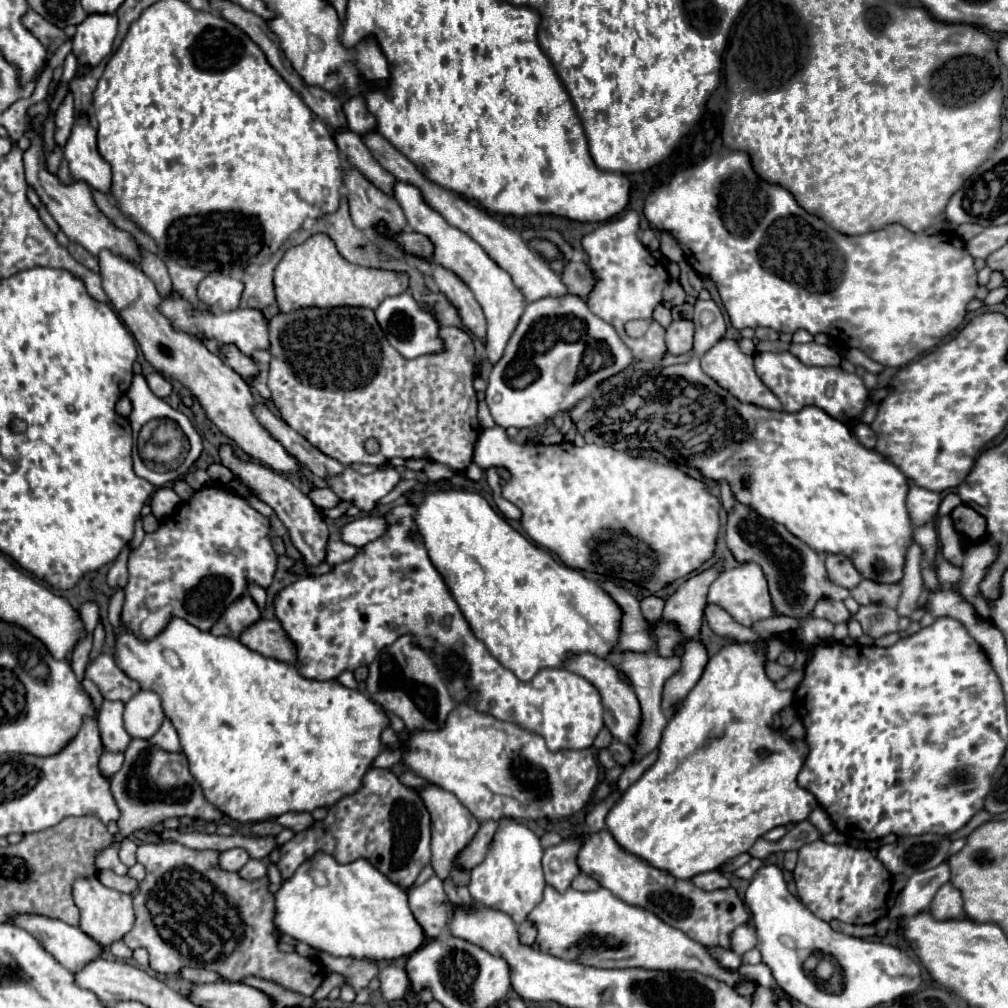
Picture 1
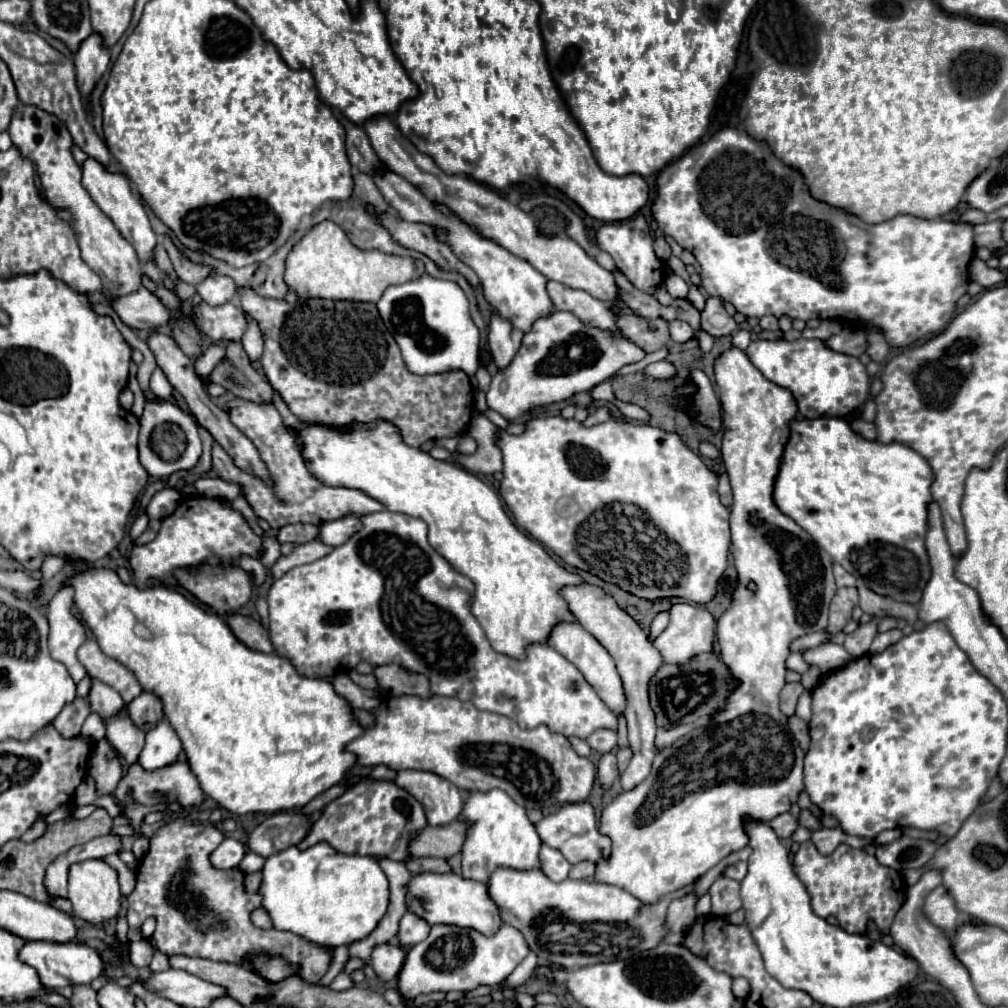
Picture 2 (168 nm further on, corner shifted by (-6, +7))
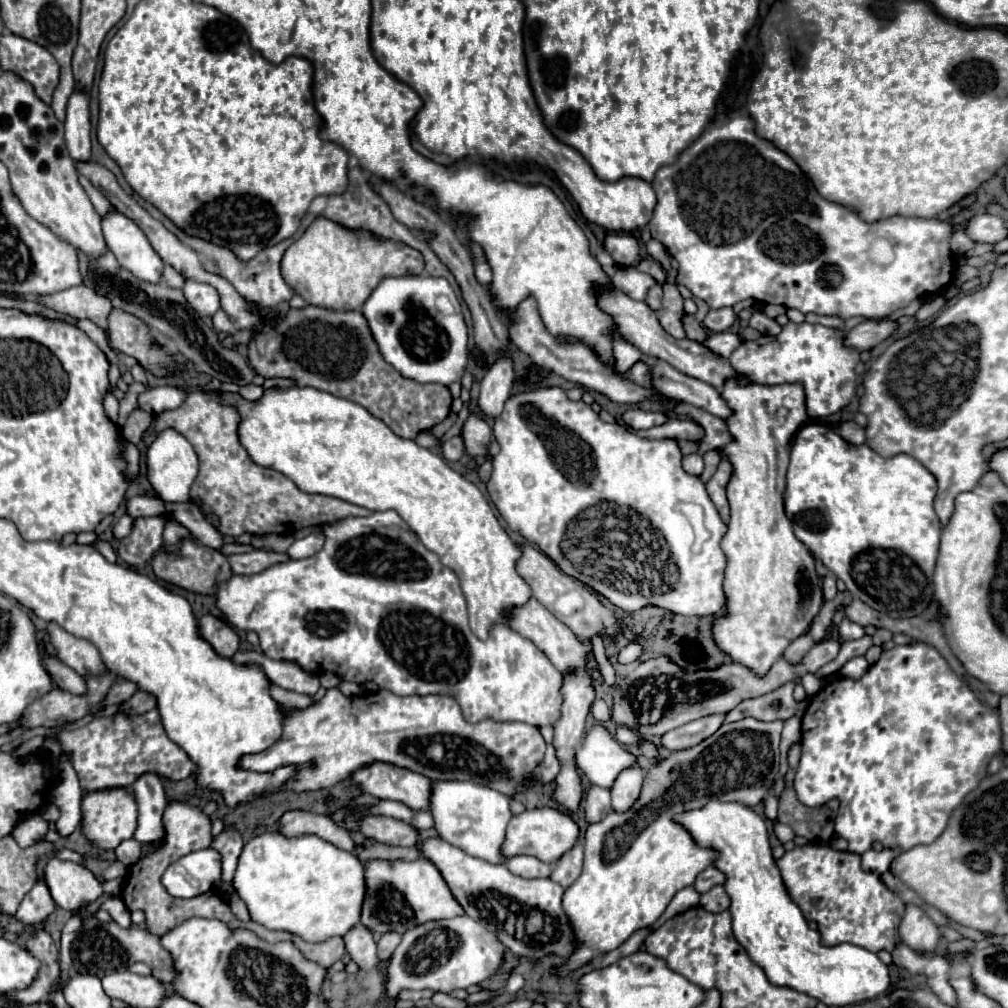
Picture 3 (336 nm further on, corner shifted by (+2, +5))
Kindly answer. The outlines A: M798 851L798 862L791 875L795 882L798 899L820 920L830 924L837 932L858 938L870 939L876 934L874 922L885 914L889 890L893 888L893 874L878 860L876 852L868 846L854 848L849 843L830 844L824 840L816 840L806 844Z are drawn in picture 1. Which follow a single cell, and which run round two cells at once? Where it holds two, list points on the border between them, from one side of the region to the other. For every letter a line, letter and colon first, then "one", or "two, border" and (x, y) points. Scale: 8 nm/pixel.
A: two, border (828, 922), (836, 918), (853, 924), (873, 923)

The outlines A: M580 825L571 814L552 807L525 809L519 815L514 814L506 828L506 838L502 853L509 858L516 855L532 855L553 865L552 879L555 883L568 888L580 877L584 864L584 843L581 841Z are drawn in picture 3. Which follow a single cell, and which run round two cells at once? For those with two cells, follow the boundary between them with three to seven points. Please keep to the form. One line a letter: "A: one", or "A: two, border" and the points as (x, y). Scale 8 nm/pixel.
A: two, border (580, 841), (566, 853), (553, 865)

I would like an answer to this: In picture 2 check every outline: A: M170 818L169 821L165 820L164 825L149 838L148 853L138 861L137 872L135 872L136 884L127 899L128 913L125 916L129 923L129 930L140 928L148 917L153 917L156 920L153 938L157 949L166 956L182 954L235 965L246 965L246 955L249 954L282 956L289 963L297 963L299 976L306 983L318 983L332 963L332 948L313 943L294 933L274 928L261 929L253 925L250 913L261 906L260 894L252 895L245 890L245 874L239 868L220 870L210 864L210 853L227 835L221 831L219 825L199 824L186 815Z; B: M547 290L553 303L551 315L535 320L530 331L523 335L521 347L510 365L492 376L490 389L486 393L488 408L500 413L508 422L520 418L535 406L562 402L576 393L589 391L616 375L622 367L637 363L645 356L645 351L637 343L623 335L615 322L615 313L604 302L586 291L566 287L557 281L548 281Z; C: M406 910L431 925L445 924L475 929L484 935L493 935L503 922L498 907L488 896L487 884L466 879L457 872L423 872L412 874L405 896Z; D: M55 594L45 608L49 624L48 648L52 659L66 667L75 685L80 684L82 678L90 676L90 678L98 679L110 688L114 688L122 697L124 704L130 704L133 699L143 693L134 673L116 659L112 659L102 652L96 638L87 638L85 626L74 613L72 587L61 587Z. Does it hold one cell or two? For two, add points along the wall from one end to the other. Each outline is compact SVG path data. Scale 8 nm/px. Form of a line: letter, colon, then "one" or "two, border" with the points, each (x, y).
A: one
B: two, border (553, 308), (571, 312), (582, 323), (590, 326), (617, 335), (621, 333)
C: one
D: two, border (87, 638), (76, 652), (77, 658), (87, 675)

